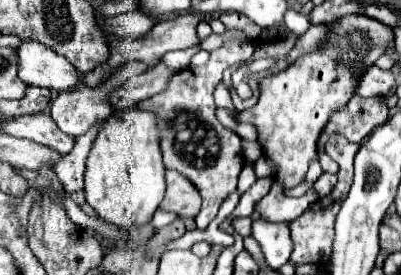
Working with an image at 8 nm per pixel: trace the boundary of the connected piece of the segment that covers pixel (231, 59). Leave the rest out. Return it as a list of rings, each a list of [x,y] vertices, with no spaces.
[[[227,42],[221,48],[211,50],[211,58],[205,66],[191,66],[175,74],[165,92],[145,100],[139,104],[143,110],[153,110],[157,114],[159,134],[161,134],[161,152],[165,168],[179,170],[185,174],[201,192],[203,206],[197,214],[195,222],[199,230],[205,230],[209,222],[217,216],[219,204],[237,188],[237,176],[243,168],[243,152],[241,152],[241,138],[223,128],[215,118],[215,104],[213,104],[213,90],[221,82],[223,72],[229,66],[243,64],[253,56],[253,44],[239,44]]]

